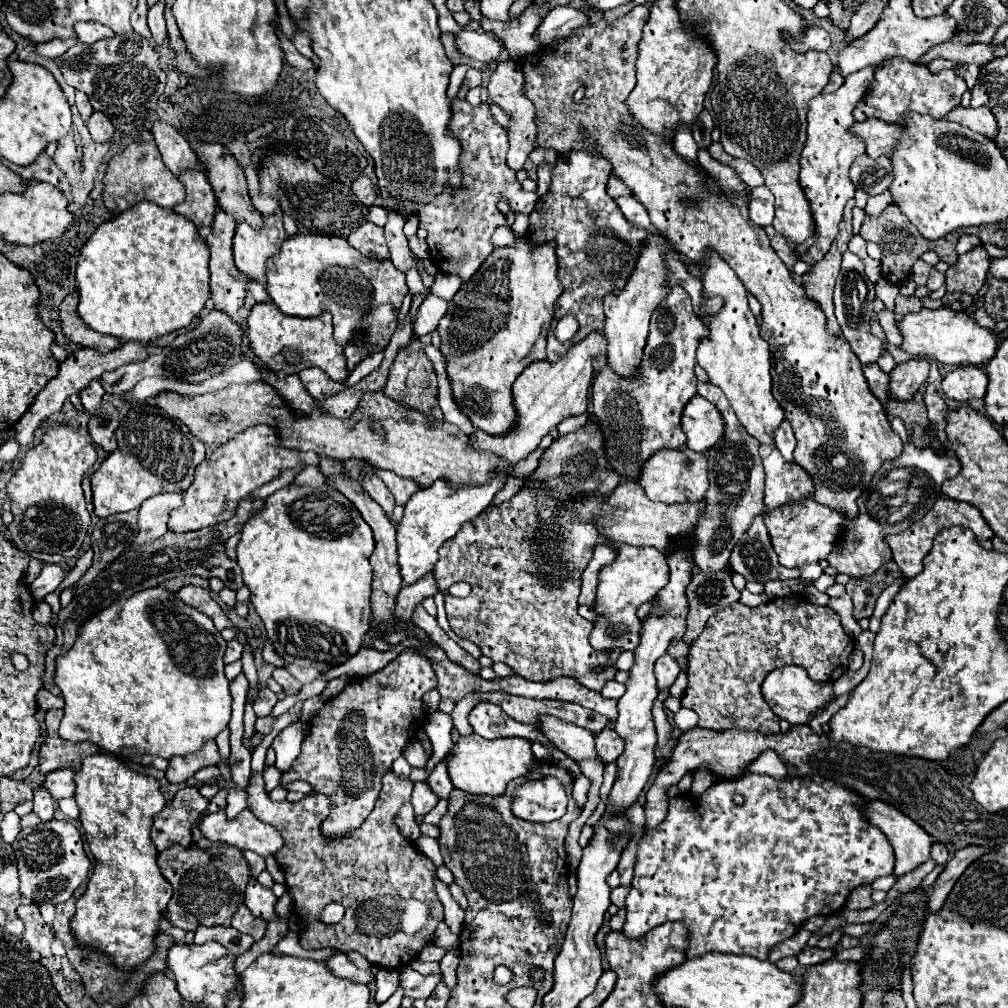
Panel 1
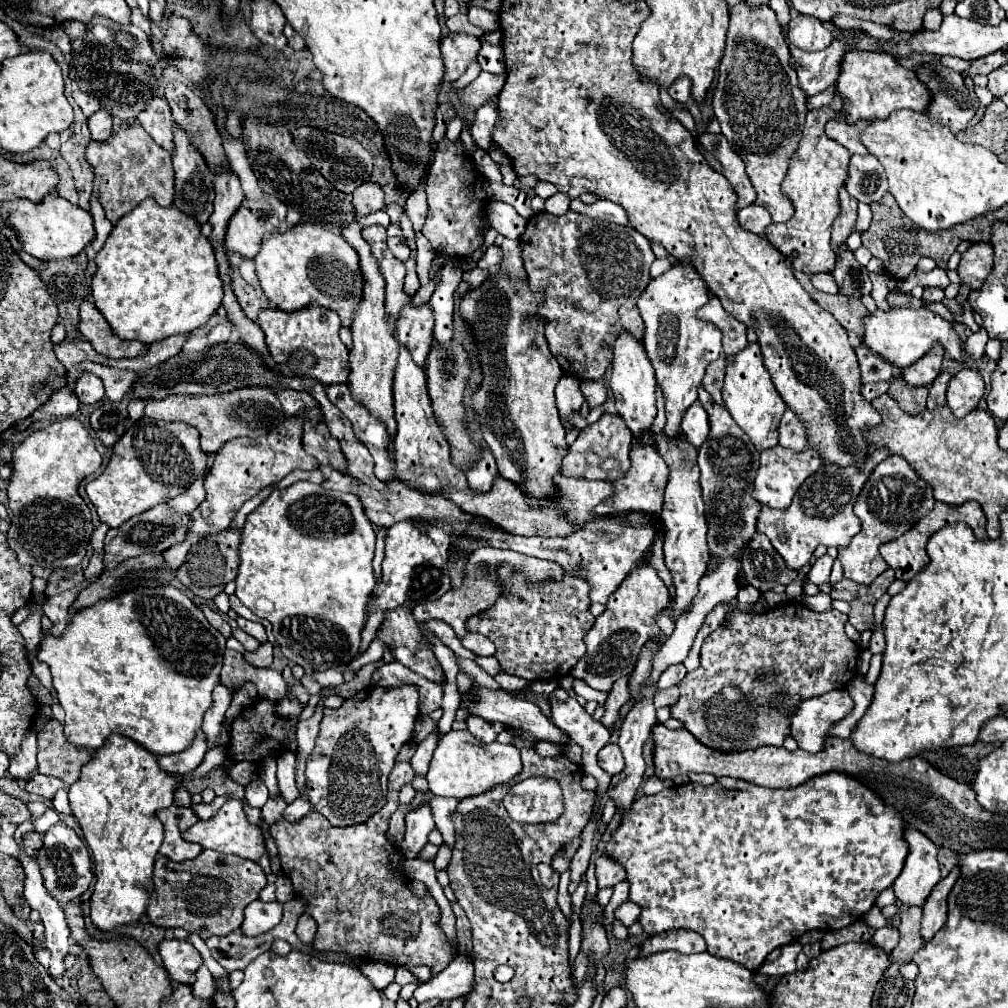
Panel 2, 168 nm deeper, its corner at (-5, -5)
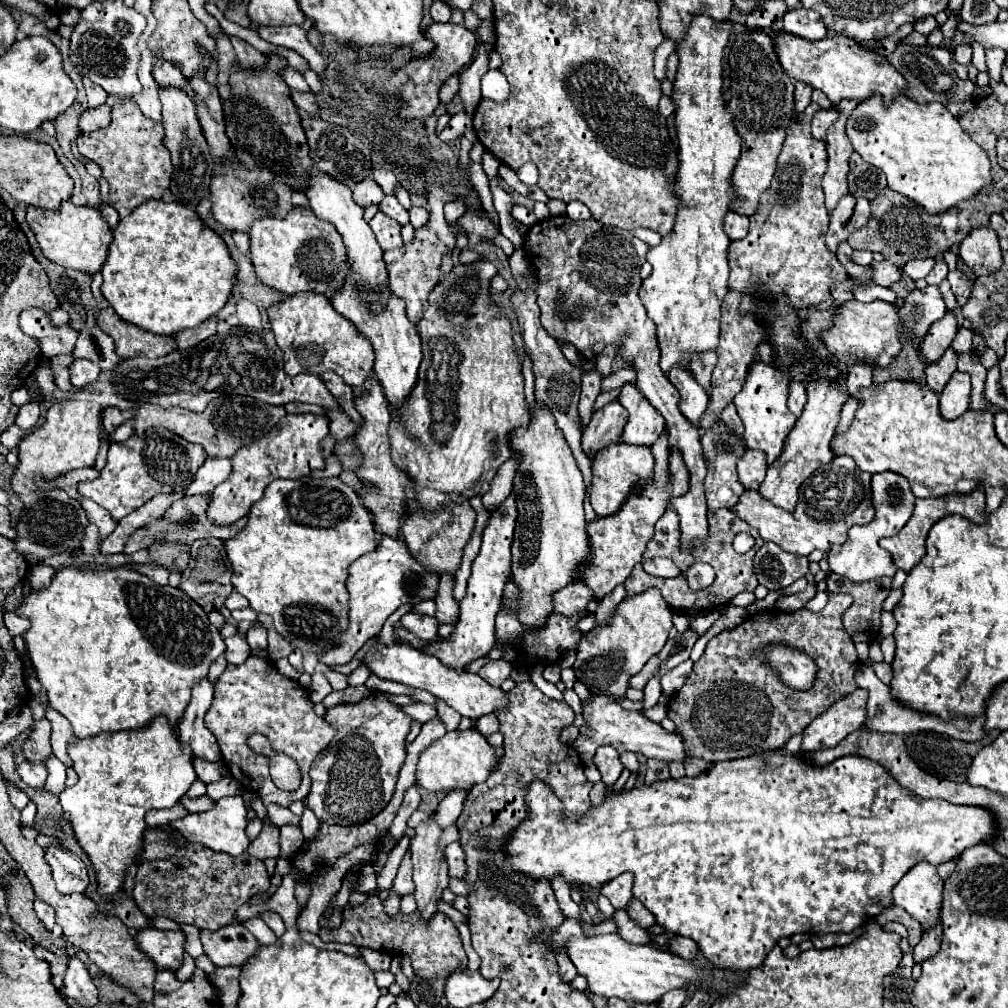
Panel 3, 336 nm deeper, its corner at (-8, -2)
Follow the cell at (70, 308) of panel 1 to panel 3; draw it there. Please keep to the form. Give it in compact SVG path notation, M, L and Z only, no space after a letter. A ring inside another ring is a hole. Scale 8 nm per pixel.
M112 308L100 310L98 314L98 326L112 336L116 344L116 354L120 358L134 358L134 356L146 356L146 358L158 358L164 354L170 354L176 350L174 336L158 336L148 330L142 330L130 322L124 322L116 316Z

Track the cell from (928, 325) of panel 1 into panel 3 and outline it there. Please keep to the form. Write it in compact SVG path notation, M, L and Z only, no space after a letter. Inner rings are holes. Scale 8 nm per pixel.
M850 300L844 302L842 306L834 308L832 316L832 326L822 332L822 342L826 344L828 352L842 364L854 362L866 362L866 364L880 364L888 366L888 362L902 350L898 330L904 330L910 340L914 340L914 334L910 334L900 318L898 318L898 308L894 304L888 304L884 300L874 300L874 302L858 302Z

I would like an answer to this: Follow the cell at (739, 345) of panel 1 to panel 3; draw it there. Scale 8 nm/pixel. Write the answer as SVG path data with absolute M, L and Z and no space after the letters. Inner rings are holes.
M756 360L748 372L742 392L734 398L734 406L738 410L738 416L744 422L744 428L746 428L746 432L744 432L746 446L762 450L766 454L768 464L772 464L782 454L784 440L796 422L796 416L786 406L788 384L790 384L790 378L784 372Z

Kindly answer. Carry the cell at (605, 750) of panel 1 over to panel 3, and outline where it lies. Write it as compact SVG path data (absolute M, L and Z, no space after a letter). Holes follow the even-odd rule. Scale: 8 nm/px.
M612 746L600 748L596 752L596 756L594 756L594 764L598 766L598 770L602 774L602 782L606 786L612 786L618 780L618 776L622 774L622 770L624 770L624 766L620 764L618 752Z

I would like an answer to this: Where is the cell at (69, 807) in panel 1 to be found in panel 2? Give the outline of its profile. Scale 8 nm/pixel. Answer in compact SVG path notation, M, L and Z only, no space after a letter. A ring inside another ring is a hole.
M61 789L61 793L57 791L57 797L53 797L53 809L55 809L57 813L71 815L71 805L69 805L67 799L69 799L69 797L67 797L67 791L65 791L65 789Z

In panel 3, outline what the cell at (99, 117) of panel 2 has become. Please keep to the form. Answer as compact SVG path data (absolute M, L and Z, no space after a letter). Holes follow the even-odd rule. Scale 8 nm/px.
M102 104L98 108L84 110L78 126L82 132L92 132L92 130L100 130L100 128L108 126L108 122L110 122L110 106Z

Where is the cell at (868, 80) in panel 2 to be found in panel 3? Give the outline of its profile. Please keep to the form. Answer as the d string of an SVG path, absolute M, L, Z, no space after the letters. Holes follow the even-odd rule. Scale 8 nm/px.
M778 30L772 34L772 38L776 56L780 58L780 66L784 66L784 72L814 90L822 90L832 104L838 104L844 98L866 100L872 94L882 94L884 100L890 102L894 96L906 90L902 74L896 72L884 56L872 50L864 50L848 36L832 34L828 38L822 38L820 42L808 42L804 38L796 38L792 34L784 34L784 30Z

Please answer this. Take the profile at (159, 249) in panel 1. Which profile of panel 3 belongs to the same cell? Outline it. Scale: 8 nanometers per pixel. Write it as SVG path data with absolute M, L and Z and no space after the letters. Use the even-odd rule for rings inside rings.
M148 200L144 204L140 204L138 208L132 210L130 216L122 218L114 230L114 240L110 244L110 250L108 250L108 260L102 268L102 278L104 278L104 284L102 284L102 294L104 298L110 302L110 306L116 310L116 314L120 318L124 318L126 322L130 324L136 324L144 330L150 330L154 334L162 334L162 336L172 336L172 334L178 334L180 330L184 328L196 328L198 324L202 324L206 318L210 316L216 316L224 304L228 302L230 294L232 294L232 286L234 286L234 276L236 276L236 262L230 258L230 252L228 252L228 246L224 244L224 240L212 230L208 228L200 216L194 212L194 210L188 210L186 206L178 204L178 202L162 202L162 200Z

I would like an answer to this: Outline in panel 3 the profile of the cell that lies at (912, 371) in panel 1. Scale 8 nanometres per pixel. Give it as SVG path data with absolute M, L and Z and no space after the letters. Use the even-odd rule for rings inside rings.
M948 310L942 320L934 322L930 326L930 330L928 330L928 334L926 334L924 342L922 342L922 348L920 348L922 360L926 364L936 362L944 354L944 350L950 346L950 342L952 342L952 338L954 338L956 332L958 332L956 316Z

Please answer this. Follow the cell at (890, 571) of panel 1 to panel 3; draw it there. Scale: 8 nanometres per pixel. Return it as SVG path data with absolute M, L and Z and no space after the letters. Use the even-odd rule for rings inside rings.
M828 576L828 592L852 594L854 602L844 614L844 628L854 642L874 642L880 632L882 602L892 590L892 578L876 578L868 582L850 582L844 576Z

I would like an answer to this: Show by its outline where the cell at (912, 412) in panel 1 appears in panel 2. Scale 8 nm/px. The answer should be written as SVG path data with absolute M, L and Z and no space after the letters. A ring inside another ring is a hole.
M891 377L889 379L889 395L899 403L899 407L907 413L921 413L925 411L925 399L927 399L927 387L911 389L903 383L901 377Z

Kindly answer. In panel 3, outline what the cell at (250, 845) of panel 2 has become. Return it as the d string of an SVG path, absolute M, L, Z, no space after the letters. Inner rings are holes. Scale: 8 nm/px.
M224 796L220 800L214 802L214 806L206 812L196 812L196 814L186 814L184 818L180 818L174 828L190 842L200 842L216 852L226 852L230 856L240 856L250 840L246 838L246 806L242 802L240 796Z

